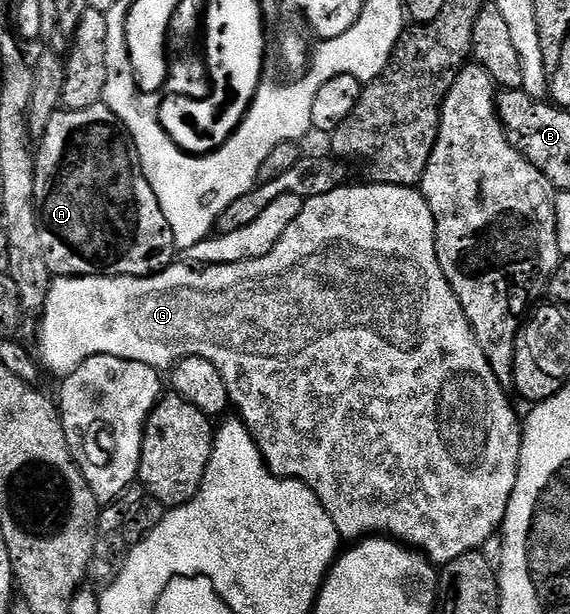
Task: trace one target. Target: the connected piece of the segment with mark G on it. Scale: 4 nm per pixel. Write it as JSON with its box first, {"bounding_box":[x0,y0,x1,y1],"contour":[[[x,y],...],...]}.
{"bounding_box":[39,182,523,565],"contour":[[[366,182],[364,184],[365,187],[349,186],[342,185],[323,197],[304,200],[299,217],[295,217],[295,221],[291,221],[291,225],[287,225],[287,233],[283,233],[283,237],[279,237],[275,249],[271,249],[271,253],[267,253],[258,259],[239,261],[235,265],[215,265],[214,267],[200,265],[177,267],[178,265],[170,265],[164,271],[158,271],[155,275],[67,275],[54,278],[49,285],[45,309],[39,316],[39,322],[41,322],[41,355],[39,351],[39,359],[43,364],[44,370],[46,372],[54,371],[57,377],[70,375],[72,371],[79,369],[79,365],[83,361],[100,355],[123,357],[127,361],[139,361],[143,365],[158,369],[172,368],[174,363],[179,362],[180,359],[186,359],[188,355],[191,357],[203,357],[207,361],[211,361],[211,365],[215,365],[215,369],[219,369],[219,373],[227,385],[230,404],[235,408],[235,411],[237,407],[238,412],[236,411],[236,414],[241,422],[245,424],[245,428],[251,433],[251,437],[257,442],[257,447],[260,449],[262,457],[265,458],[265,463],[269,470],[281,479],[298,479],[300,483],[312,489],[320,510],[322,507],[329,514],[329,519],[333,522],[334,529],[343,538],[349,539],[345,541],[360,541],[366,537],[388,537],[420,551],[421,554],[429,558],[430,563],[444,565],[455,561],[455,557],[463,557],[463,553],[484,548],[484,543],[492,535],[494,538],[500,532],[501,524],[505,522],[507,505],[511,501],[511,493],[515,489],[515,481],[519,473],[523,427],[519,422],[519,415],[517,419],[517,411],[513,408],[513,403],[509,400],[508,393],[505,392],[508,391],[506,384],[501,383],[499,377],[495,377],[487,357],[483,357],[483,349],[479,349],[479,341],[467,321],[467,313],[463,313],[463,305],[459,305],[459,297],[455,297],[455,293],[439,265],[439,257],[435,249],[435,221],[427,201],[421,196],[420,190],[411,187],[400,187],[399,185],[370,182]]]}

